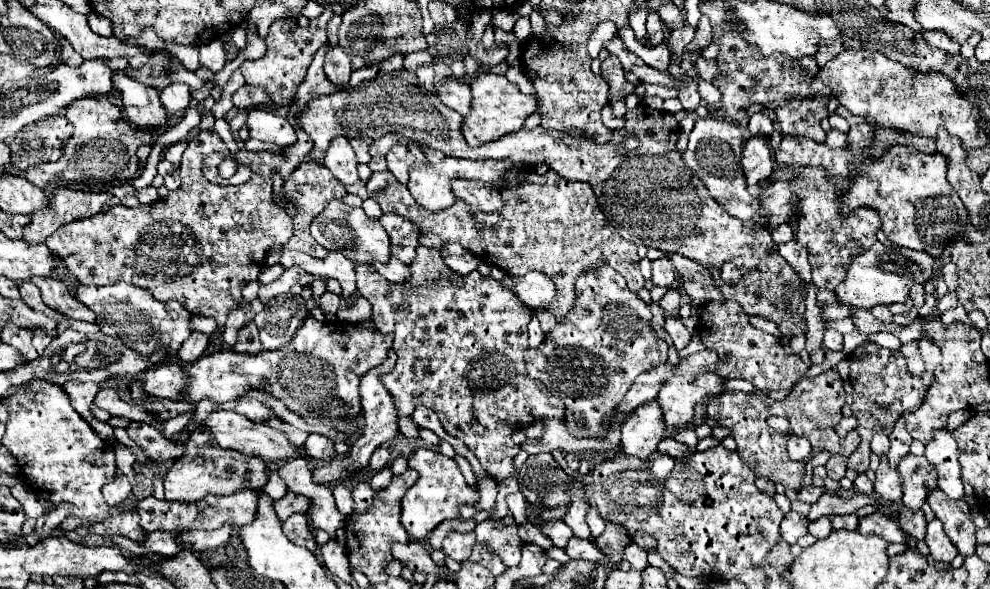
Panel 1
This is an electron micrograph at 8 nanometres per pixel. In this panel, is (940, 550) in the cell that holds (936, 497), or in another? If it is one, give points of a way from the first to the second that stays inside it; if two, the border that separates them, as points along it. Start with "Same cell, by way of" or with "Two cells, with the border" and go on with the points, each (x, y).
Two cells, with the border (936, 517), (943, 523), (945, 532), (947, 533), (949, 540), (951, 540), (951, 542), (955, 545), (955, 548), (957, 548), (958, 553)

